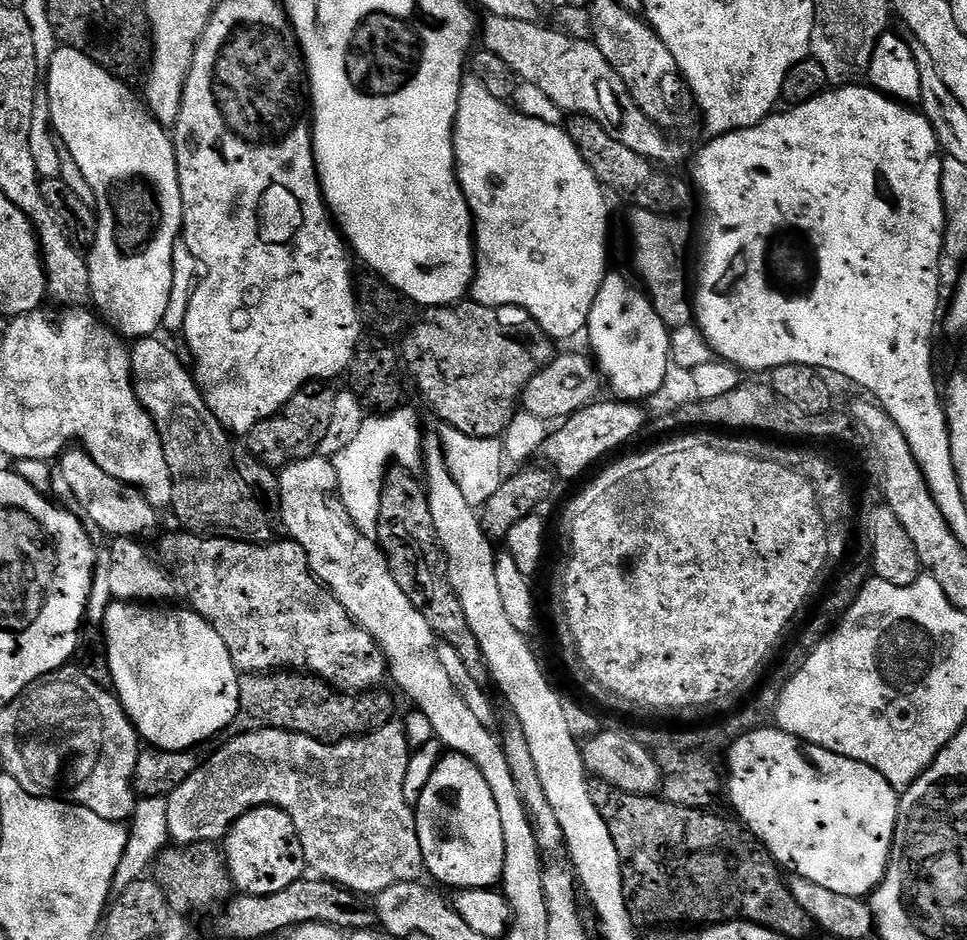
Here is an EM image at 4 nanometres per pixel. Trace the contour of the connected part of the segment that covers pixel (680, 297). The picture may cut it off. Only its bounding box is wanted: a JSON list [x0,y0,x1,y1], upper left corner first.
[632,208,694,330]

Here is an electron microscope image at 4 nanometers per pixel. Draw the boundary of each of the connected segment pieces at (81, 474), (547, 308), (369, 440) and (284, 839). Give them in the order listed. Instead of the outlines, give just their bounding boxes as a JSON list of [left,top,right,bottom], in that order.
[[59,447,158,538],[452,78,610,341],[335,406,422,536],[222,808,305,896]]

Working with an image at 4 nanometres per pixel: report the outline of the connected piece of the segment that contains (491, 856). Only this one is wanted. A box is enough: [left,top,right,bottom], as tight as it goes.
[414,754,506,890]

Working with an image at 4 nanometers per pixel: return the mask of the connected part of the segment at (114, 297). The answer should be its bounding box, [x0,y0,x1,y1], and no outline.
[46,47,184,337]

